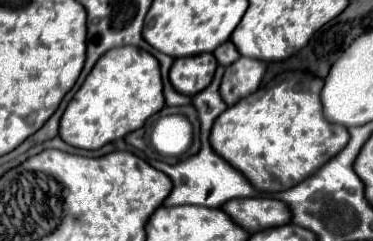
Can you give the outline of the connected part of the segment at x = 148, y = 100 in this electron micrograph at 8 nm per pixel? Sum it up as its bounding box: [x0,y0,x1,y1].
[59,47,165,149]

